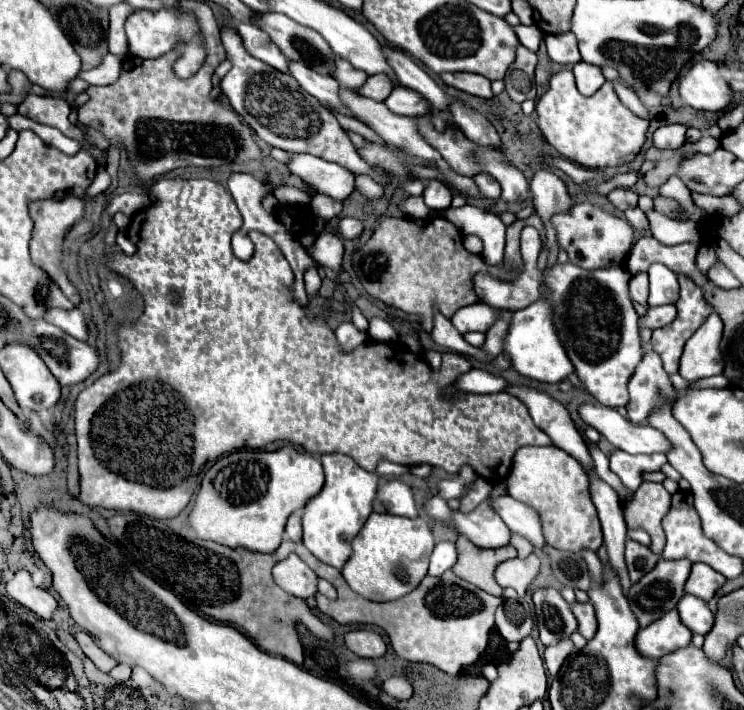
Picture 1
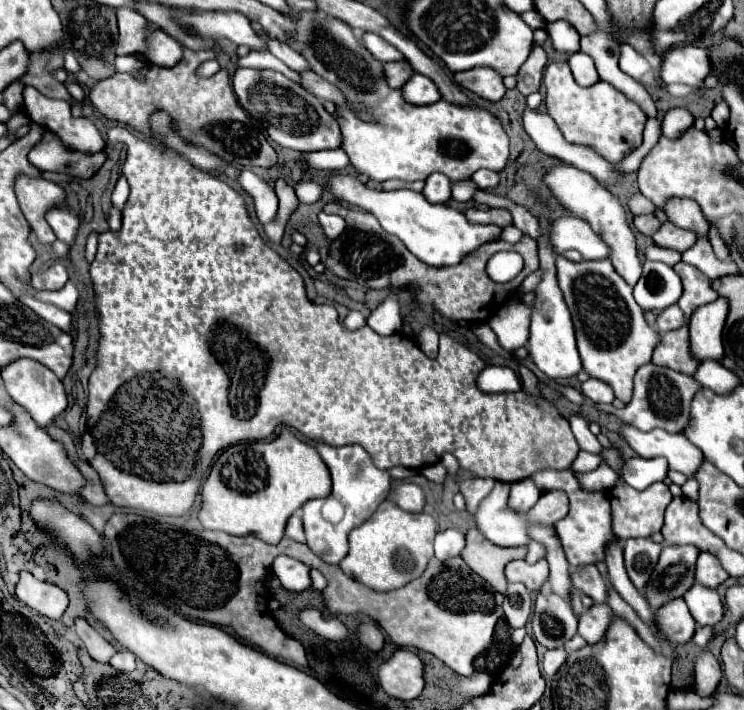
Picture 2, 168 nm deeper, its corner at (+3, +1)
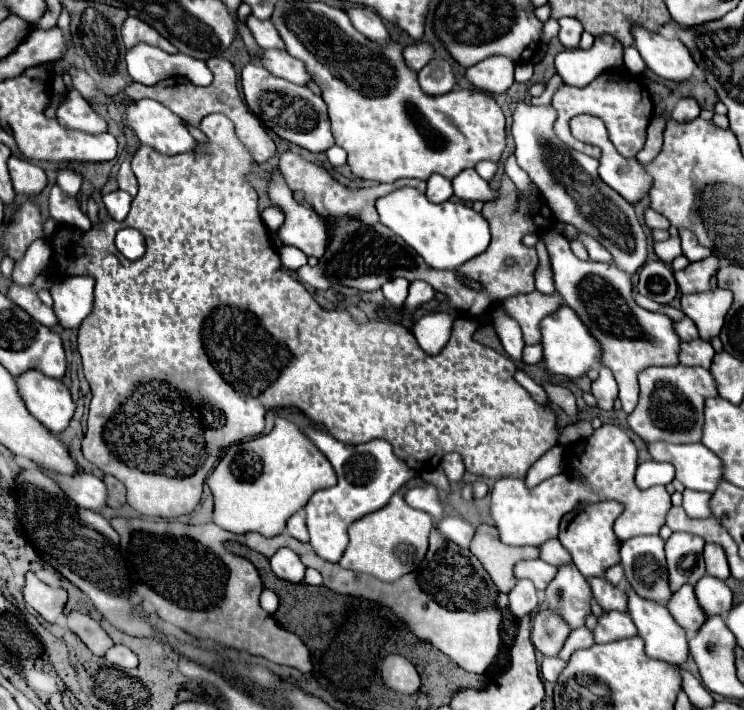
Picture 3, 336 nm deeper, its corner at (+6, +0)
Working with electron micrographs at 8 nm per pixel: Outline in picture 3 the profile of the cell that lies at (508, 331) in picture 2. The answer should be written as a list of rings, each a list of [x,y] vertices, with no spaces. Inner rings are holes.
[[[529,292],[529,294],[517,294],[503,300],[505,310],[519,322],[523,330],[525,344],[539,344],[541,342],[541,330],[539,322],[553,314],[557,308],[563,306],[561,296],[541,294],[541,292]]]

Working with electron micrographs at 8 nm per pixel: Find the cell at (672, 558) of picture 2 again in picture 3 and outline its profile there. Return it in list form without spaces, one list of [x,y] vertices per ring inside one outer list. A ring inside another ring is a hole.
[[[675,532],[667,540],[665,554],[673,592],[677,592],[683,584],[695,584],[705,574],[703,546],[705,540],[689,532]]]

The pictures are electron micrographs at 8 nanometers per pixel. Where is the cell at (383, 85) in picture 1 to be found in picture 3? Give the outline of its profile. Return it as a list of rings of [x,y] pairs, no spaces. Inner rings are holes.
[[[419,42],[419,44],[411,44],[405,48],[403,56],[405,56],[405,62],[409,68],[413,70],[421,70],[435,54],[435,48],[429,44],[429,42]]]

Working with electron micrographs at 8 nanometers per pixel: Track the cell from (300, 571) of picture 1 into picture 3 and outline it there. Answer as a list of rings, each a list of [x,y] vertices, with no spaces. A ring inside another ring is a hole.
[[[281,548],[271,556],[271,568],[279,578],[289,582],[303,582],[305,566],[291,548]]]

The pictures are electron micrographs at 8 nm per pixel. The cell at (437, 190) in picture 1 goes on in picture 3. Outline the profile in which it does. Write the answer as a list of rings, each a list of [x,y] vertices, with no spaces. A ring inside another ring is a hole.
[[[433,174],[429,180],[427,180],[427,198],[431,202],[445,202],[453,196],[453,186],[451,186],[451,180],[441,176],[441,174]]]

